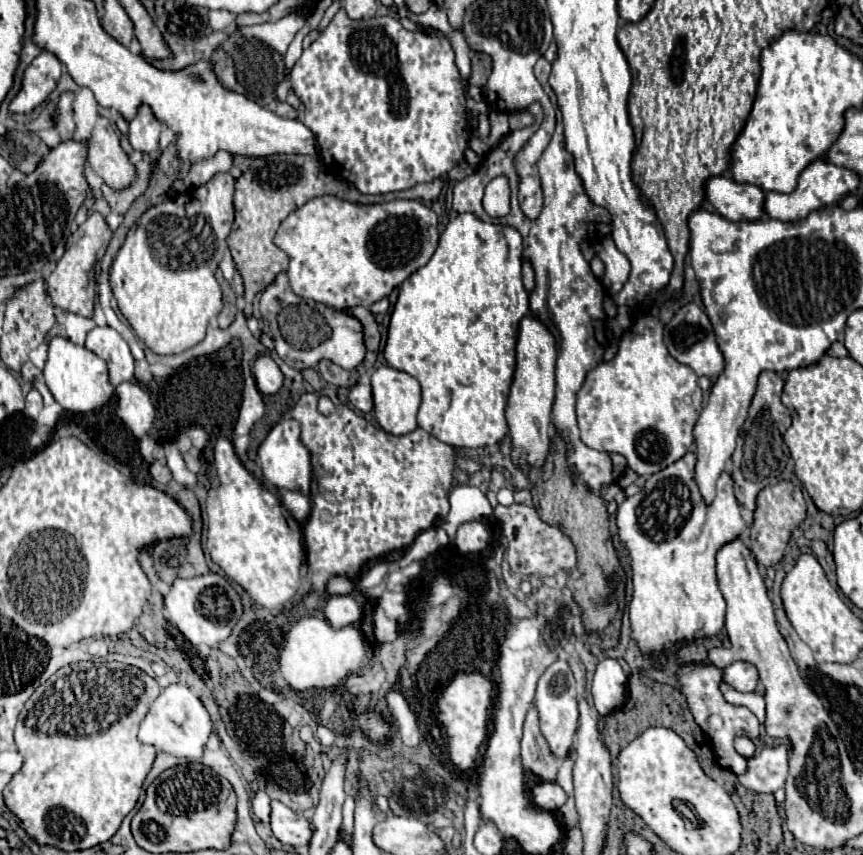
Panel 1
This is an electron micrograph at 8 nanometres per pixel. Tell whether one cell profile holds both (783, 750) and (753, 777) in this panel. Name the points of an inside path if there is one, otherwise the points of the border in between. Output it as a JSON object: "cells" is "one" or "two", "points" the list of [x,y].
{"cells":"one","points":[[752,774]]}

